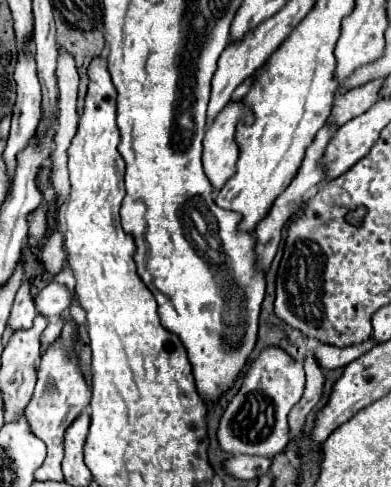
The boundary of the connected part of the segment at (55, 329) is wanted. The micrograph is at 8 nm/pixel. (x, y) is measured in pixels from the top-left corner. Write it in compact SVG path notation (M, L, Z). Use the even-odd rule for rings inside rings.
M55 320L55 322L49 322L49 326L45 328L45 332L41 334L41 350L45 350L61 332L61 326L63 326L63 320Z

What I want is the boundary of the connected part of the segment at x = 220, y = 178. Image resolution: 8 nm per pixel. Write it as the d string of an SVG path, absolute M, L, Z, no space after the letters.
M231 100L207 128L203 138L203 168L213 188L219 190L235 172L239 158L239 146L235 142L237 124L253 124L253 120L255 116L243 100Z

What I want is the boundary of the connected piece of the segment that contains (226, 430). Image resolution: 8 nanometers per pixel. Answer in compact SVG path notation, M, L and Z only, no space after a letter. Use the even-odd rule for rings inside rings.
M265 346L261 354L247 364L239 392L225 408L217 442L223 452L251 454L251 456L275 456L289 442L287 416L291 408L301 400L305 390L303 362L293 360L281 346Z

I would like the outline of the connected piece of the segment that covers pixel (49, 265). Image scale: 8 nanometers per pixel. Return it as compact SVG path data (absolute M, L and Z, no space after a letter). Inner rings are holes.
M61 230L53 232L47 242L45 242L45 250L39 252L39 260L45 264L45 268L51 272L51 274L59 274L65 266L65 250L63 250L63 234Z

